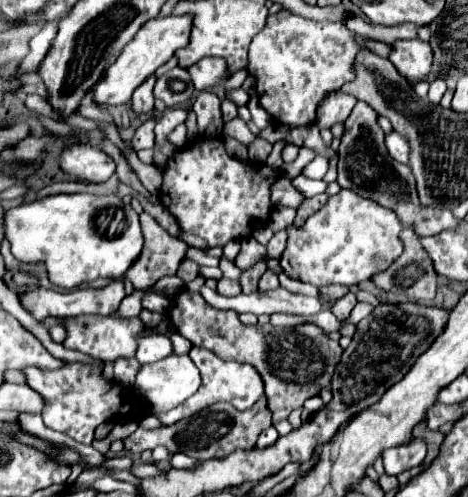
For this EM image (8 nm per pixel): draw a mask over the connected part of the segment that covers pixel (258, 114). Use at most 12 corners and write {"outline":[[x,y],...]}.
{"outline":[[251,95],[247,107],[252,122],[264,129],[271,117],[260,105],[259,98]]}

